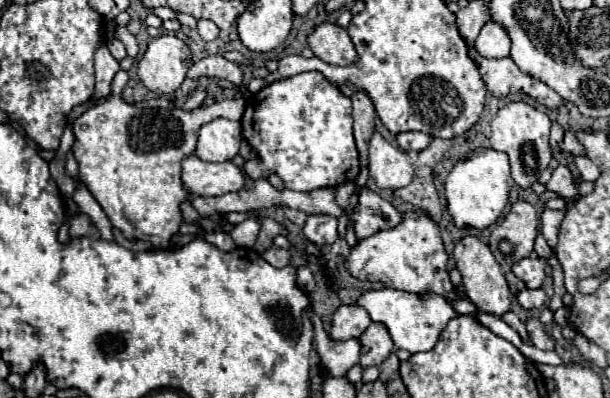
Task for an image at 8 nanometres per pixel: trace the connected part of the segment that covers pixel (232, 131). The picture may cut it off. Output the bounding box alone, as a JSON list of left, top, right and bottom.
[195,117,241,161]

